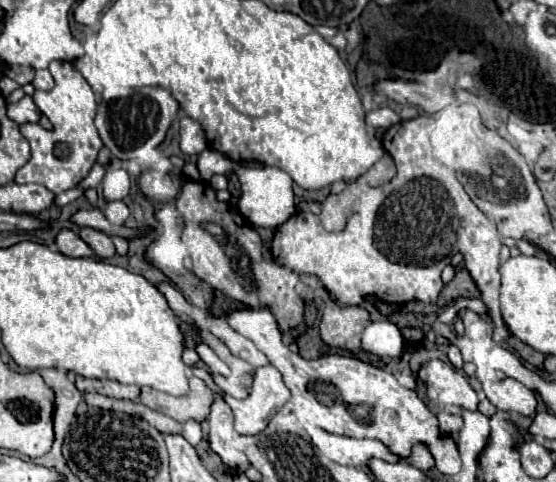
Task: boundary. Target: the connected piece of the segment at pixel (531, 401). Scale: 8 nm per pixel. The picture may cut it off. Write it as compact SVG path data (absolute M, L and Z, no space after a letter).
M505 378L497 384L483 384L483 392L499 410L513 410L523 416L531 416L537 410L535 394L521 382L515 382L515 378Z

